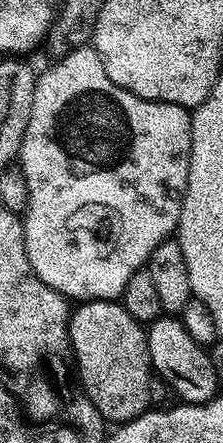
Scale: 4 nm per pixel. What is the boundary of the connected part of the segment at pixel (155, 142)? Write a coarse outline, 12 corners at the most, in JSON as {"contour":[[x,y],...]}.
{"contour":[[92,45],[37,75],[27,261],[120,300],[177,230],[190,108]]}

